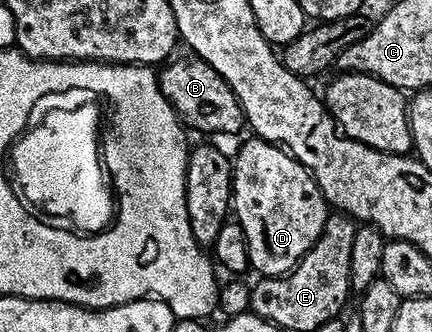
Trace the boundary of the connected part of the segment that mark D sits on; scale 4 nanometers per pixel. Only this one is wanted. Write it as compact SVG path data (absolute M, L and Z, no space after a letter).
M251 136L248 137L248 139L248 142L240 148L239 155L234 155L233 158L233 214L245 232L245 240L247 241L247 247L249 248L249 260L251 261L250 269L252 271L256 270L256 275L259 276L288 274L288 272L294 270L295 265L310 252L311 245L313 245L321 236L323 225L327 223L329 207L326 200L323 198L321 188L313 180L313 176L294 158L294 156L292 156L291 153L289 153L288 150L283 149L281 146L274 146L273 143L267 142L264 138Z

